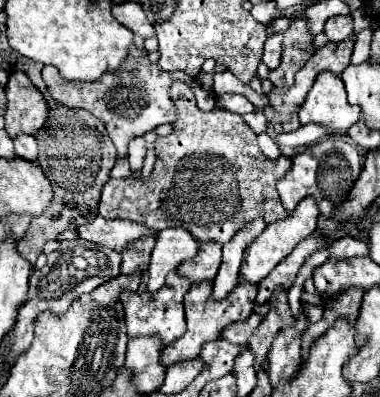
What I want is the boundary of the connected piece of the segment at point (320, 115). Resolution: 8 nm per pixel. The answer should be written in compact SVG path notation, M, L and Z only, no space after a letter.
M320 73L312 85L312 89L308 91L306 101L300 105L300 123L320 123L326 125L330 129L348 129L350 125L354 125L360 117L360 107L354 107L346 101L346 91L344 91L344 83L338 75L334 73Z

